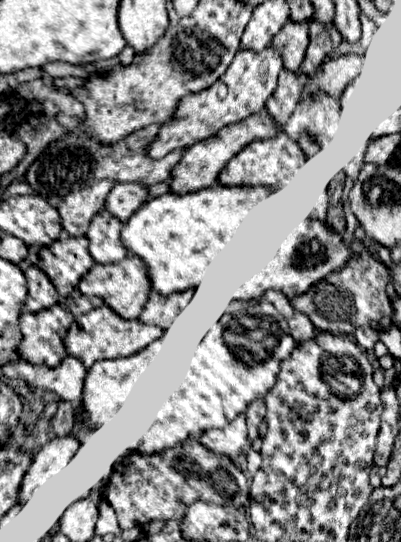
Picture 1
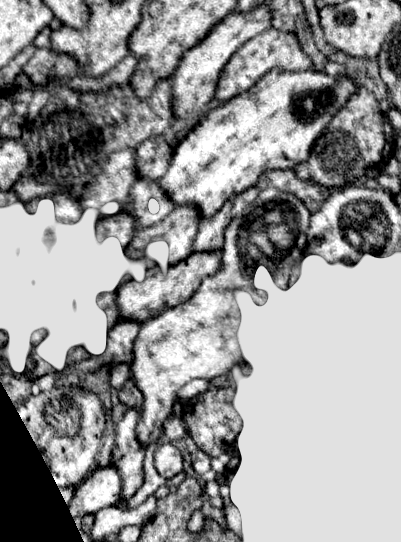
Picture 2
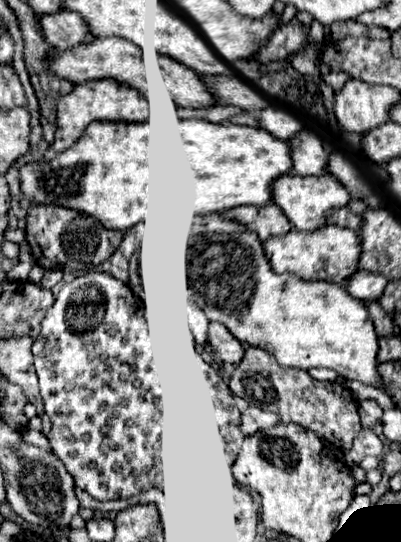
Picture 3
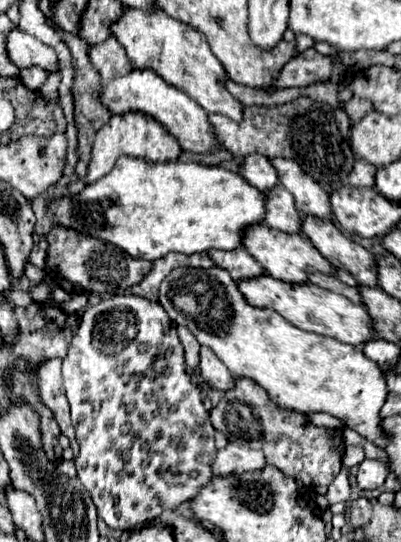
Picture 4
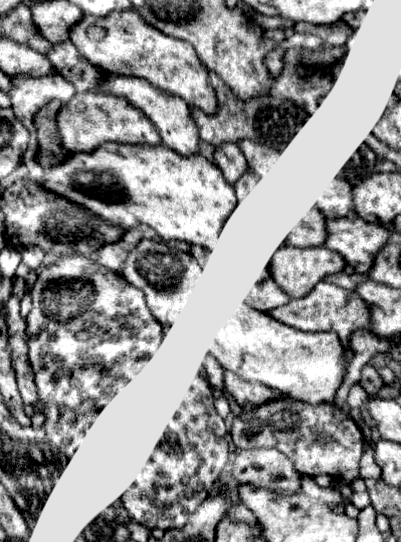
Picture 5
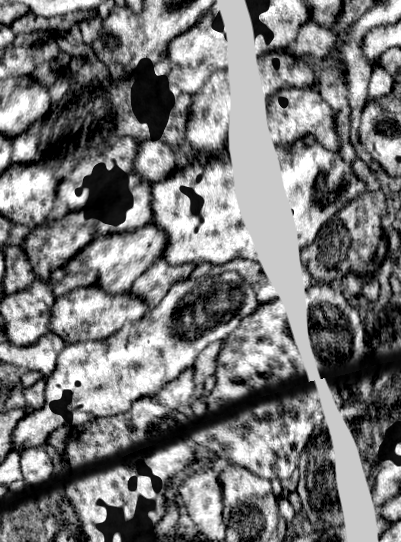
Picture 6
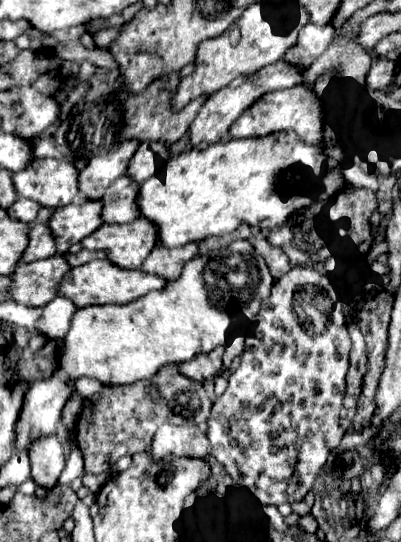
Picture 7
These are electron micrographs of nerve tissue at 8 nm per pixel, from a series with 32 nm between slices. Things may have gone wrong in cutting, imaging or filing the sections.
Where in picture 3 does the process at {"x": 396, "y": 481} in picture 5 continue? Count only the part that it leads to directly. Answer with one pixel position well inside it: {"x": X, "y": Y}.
{"x": 397, "y": 428}

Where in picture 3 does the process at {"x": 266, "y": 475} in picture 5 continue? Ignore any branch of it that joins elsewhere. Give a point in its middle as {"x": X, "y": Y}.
{"x": 257, "y": 420}

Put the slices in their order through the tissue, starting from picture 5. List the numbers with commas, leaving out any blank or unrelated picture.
5, 1, 7, 6, 2, 4, 3

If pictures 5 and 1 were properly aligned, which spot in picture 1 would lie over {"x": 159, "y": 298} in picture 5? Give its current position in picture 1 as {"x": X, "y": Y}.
{"x": 262, "y": 368}

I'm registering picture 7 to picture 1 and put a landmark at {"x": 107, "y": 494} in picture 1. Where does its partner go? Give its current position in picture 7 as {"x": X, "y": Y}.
{"x": 76, "y": 433}

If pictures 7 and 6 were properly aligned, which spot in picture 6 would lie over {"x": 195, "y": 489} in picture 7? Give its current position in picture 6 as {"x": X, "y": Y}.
{"x": 173, "y": 471}

